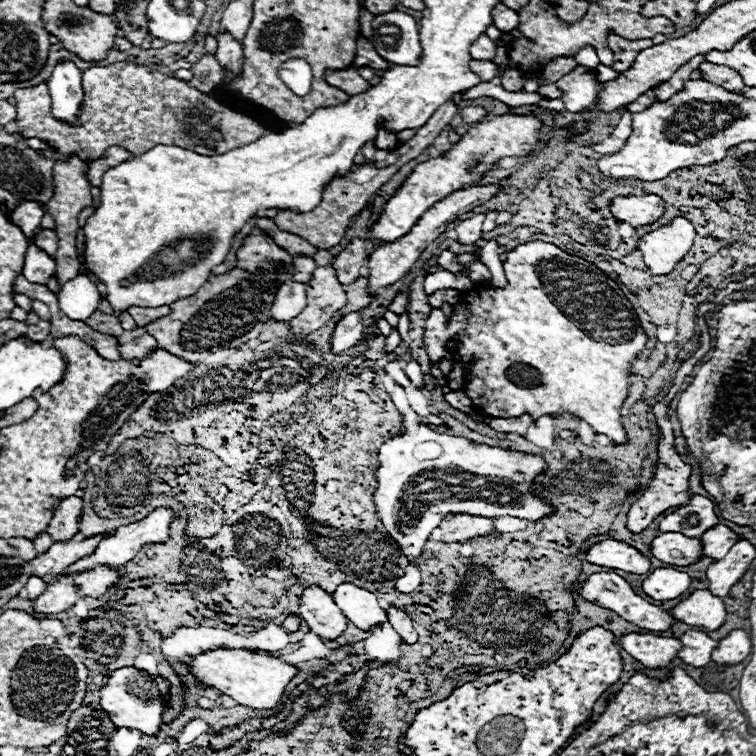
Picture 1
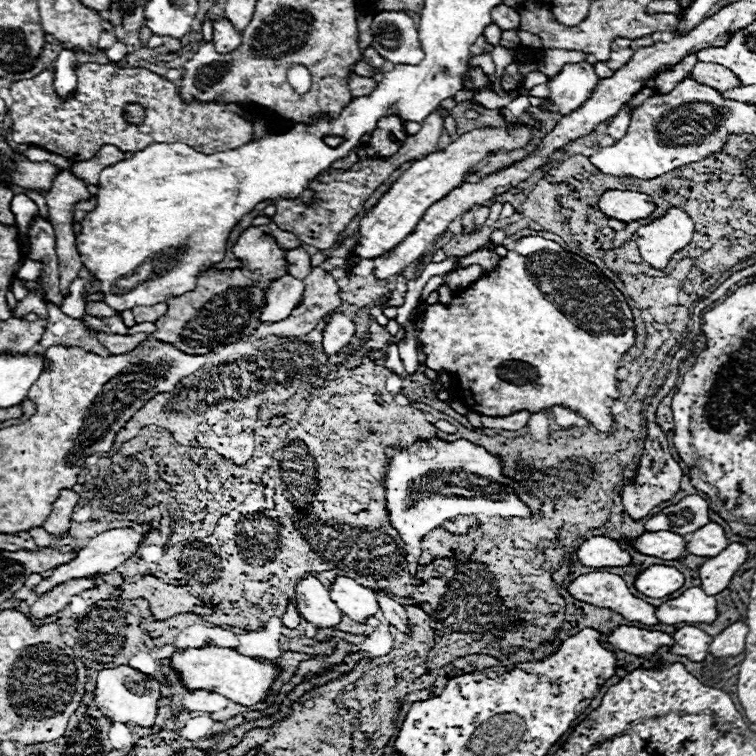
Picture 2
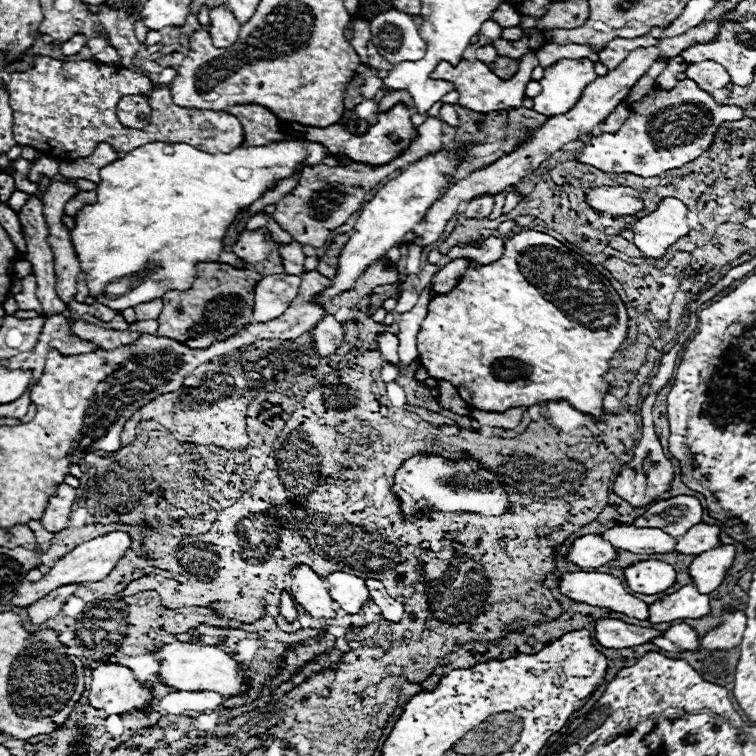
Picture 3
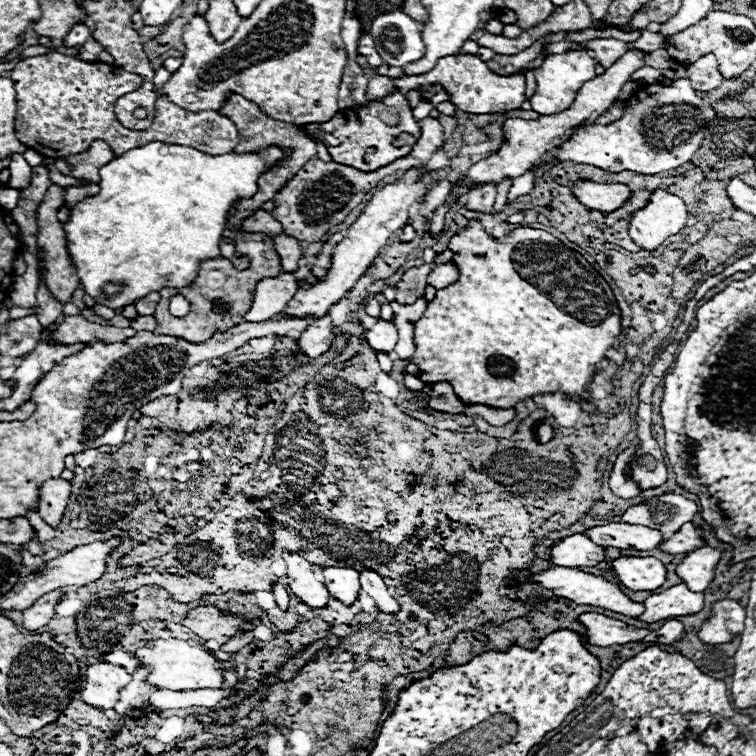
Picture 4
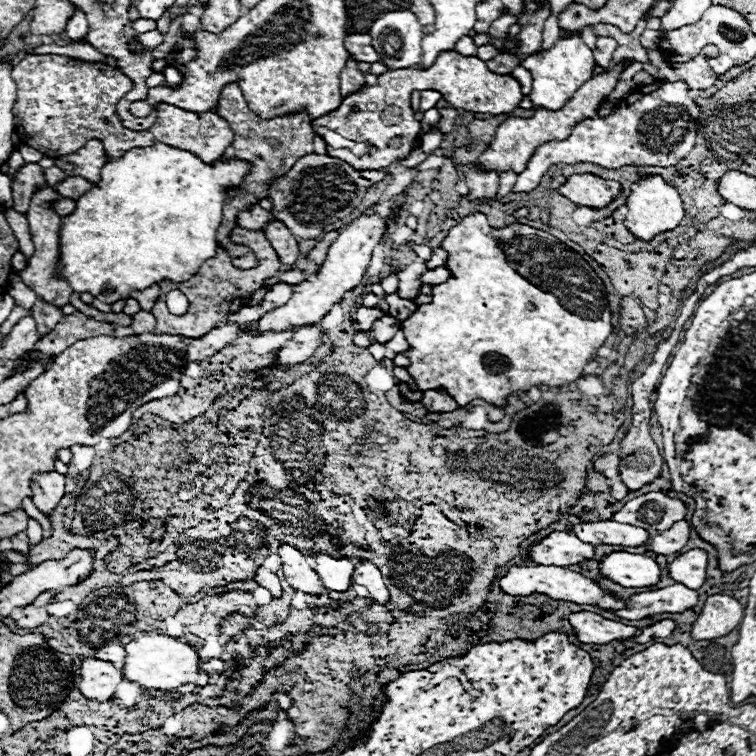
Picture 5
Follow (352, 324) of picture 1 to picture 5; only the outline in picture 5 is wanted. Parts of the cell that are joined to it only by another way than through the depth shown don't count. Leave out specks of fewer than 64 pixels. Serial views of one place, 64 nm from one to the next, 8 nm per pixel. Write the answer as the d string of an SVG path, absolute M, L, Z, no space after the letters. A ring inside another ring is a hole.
M318 324L304 326L304 328L296 330L294 338L288 340L278 354L280 364L282 366L294 366L294 364L308 360L322 346L322 338L324 338L324 332Z

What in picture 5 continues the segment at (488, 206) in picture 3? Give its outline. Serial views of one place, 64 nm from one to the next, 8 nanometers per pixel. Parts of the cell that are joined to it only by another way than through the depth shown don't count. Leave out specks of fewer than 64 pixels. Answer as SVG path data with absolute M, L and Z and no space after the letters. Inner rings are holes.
M476 166L470 168L468 178L468 196L470 200L480 200L480 198L494 198L498 192L498 174L496 172L482 172Z

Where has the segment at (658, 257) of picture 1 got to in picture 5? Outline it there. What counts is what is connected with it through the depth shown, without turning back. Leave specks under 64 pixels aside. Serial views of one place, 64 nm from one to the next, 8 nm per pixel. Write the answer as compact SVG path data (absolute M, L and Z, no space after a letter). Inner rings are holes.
M660 176L642 180L640 184L632 186L632 194L628 198L628 214L626 214L626 228L634 238L640 238L642 242L650 242L654 236L674 230L684 220L684 206L680 200L680 194L676 188L666 184Z

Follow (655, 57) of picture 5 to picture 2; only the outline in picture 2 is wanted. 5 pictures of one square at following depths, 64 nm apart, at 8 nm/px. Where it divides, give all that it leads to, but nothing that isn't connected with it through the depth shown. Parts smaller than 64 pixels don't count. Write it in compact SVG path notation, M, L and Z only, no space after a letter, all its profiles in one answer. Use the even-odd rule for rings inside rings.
M698 62L692 70L692 78L702 84L710 84L712 88L718 88L720 92L740 86L740 80L738 76L734 76L732 70L712 62Z

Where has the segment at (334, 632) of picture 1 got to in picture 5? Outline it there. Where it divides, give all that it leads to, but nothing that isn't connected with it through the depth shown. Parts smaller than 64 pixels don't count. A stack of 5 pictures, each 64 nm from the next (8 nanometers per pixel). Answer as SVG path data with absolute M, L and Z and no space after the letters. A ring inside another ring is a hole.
M282 544L278 548L278 556L282 558L282 564L284 564L286 582L294 590L302 590L310 596L320 596L324 592L324 584L322 584L320 576L316 574L316 570L312 570L310 560L300 550L296 550L288 544Z

